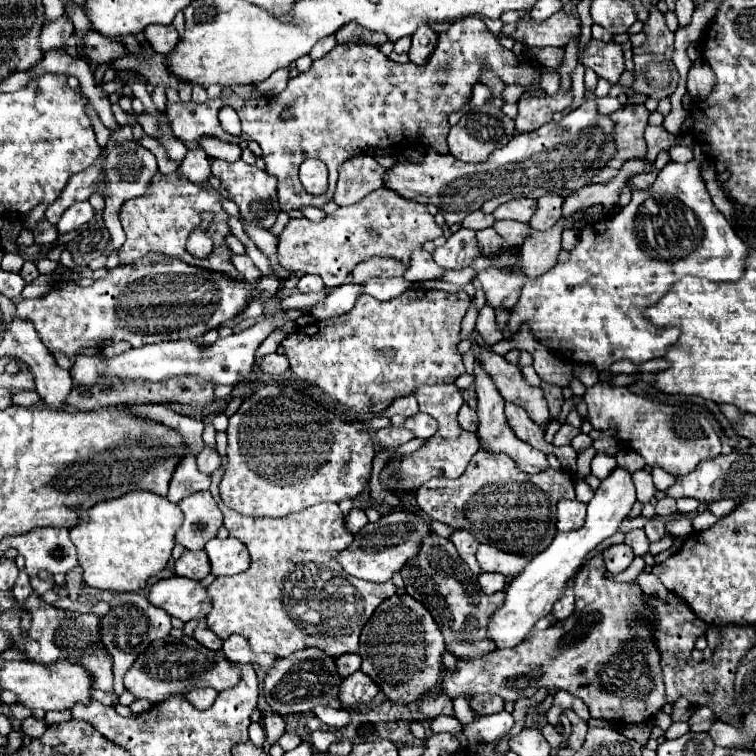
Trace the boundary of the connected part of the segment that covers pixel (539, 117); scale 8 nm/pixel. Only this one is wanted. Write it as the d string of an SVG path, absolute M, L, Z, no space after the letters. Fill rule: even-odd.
M527 91L521 95L519 113L515 117L515 125L519 133L529 133L533 129L539 129L541 125L549 123L555 111L563 111L573 101L573 93L569 91L557 91L555 95L529 95Z

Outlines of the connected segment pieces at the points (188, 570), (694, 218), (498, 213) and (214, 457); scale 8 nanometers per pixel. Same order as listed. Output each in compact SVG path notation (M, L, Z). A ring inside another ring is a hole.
M185 551L175 563L175 573L189 579L205 579L211 573L211 563L205 551Z
M697 143L693 147L693 161L681 165L681 163L673 163L669 161L657 175L655 183L645 189L645 191L633 191L633 197L631 197L631 203L623 209L619 209L617 215L613 217L605 217L597 223L588 223L583 226L579 233L579 243L577 247L571 251L571 257L565 261L565 263L557 263L553 269L549 269L545 275L537 277L537 279L527 279L523 291L521 291L521 297L517 301L517 305L511 309L511 319L509 319L509 331L515 333L523 323L529 323L533 335L543 343L547 345L551 351L555 351L559 357L563 359L569 359L569 361L579 361L579 363L591 363L595 365L599 371L603 369L609 369L609 365L613 365L615 361L621 361L621 359L629 359L633 363L645 363L649 359L657 359L657 357L663 357L667 353L667 349L677 343L681 331L677 327L657 327L653 325L647 317L645 317L645 309L649 309L651 305L655 305L669 289L673 283L677 283L681 277L685 275L695 275L695 277L705 277L705 279L727 279L727 281L735 281L735 279L741 279L745 269L747 269L747 247L745 243L737 237L737 233L733 231L733 227L727 223L727 219L715 209L707 189L705 189L705 181L701 177L701 163L703 159L707 157L707 153L701 149L701 145Z
M519 197L519 199L513 199L513 201L497 207L493 215L497 219L515 219L521 223L529 223L529 219L533 217L535 211L537 211L537 201L533 201L529 197Z
M205 447L199 455L197 455L197 469L205 475L211 475L213 471L217 471L221 467L221 457L217 451L211 451L209 447Z

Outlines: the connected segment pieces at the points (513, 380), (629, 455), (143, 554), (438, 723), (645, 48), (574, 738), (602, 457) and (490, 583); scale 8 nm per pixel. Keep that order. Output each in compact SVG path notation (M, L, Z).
M475 345L475 359L483 363L485 371L493 377L501 397L509 403L515 403L519 407L523 407L527 411L527 415L541 425L543 429L547 429L551 415L547 409L547 401L543 397L543 389L541 387L533 387L523 379L523 373L517 365L507 363L501 355L495 355L493 351Z
M627 451L627 453L617 455L617 463L619 463L621 467L629 469L631 473L633 473L633 471L637 471L637 469L641 469L641 467L645 467L643 457L641 457L641 455L637 455L635 451Z
M129 493L121 499L97 503L87 513L89 521L81 521L71 529L71 541L77 547L83 579L89 587L117 593L139 591L167 567L175 545L175 531L183 521L179 505L155 493Z
M439 715L435 719L431 719L431 731L433 733L451 733L455 734L463 730L463 726L456 717L445 717Z
M657 1L651 3L649 11L651 15L643 27L643 33L647 35L647 39L643 45L635 47L633 53L655 53L669 59L673 55L673 33L667 29L663 13L657 11Z
M565 711L565 715L569 717L569 721L571 721L571 735L569 735L569 749L579 749L581 745L583 745L583 741L585 741L585 735L587 735L587 729L589 729L589 725L587 725L587 721L583 721L581 717L577 717L573 711Z
M597 451L597 455L591 461L591 473L597 475L599 479L605 479L615 467L617 467L615 457L611 457L611 455L603 453L603 451Z
M481 573L479 583L487 595L493 595L493 593L505 589L505 577L501 573Z

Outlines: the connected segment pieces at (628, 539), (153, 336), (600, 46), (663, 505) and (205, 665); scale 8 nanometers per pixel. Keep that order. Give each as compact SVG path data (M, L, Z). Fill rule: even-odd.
M635 529L635 531L629 531L625 535L625 543L635 551L635 555L645 555L649 551L649 539L645 537L643 529Z
M145 255L131 267L115 267L107 271L105 277L97 279L93 285L81 289L79 285L59 283L47 295L39 299L21 299L17 303L17 313L33 321L41 341L49 349L59 349L67 355L75 355L81 347L105 345L109 341L129 341L133 347L141 347L157 341L177 341L177 339L199 339L209 329L235 319L245 307L249 297L249 285L241 281L227 279L221 273L205 271L193 265L183 265L183 261L173 261L171 257Z
M591 39L585 51L579 51L579 63L591 67L599 77L607 79L609 83L617 83L621 73L625 71L623 63L623 49L617 43L603 43Z
M661 497L661 499L657 501L655 509L657 509L657 515L661 515L661 517L673 515L673 513L677 511L677 507L675 507L675 499L671 499L671 497Z
M163 637L155 639L145 653L137 657L133 669L125 675L125 689L129 689L135 697L143 697L151 703L165 701L173 695L185 695L195 687L213 687L215 691L223 691L233 687L239 681L239 669L225 659L223 651L211 651L199 645L193 637ZM161 667L161 675L159 675Z

